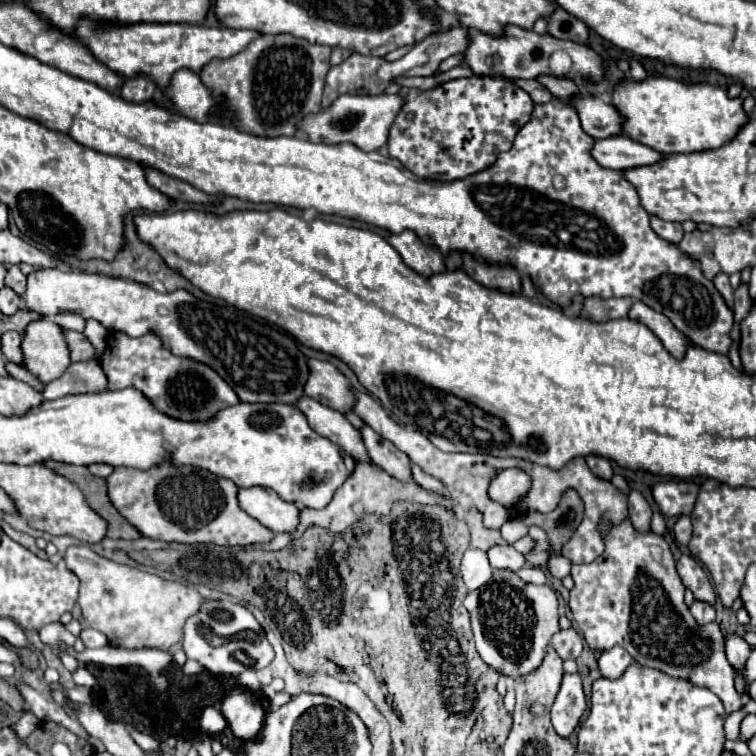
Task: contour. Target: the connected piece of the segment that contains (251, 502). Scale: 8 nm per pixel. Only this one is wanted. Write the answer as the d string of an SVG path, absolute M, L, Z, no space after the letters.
M239 489L237 501L245 513L255 517L261 525L265 525L271 531L285 533L297 529L299 509L295 507L295 503L279 499L271 489Z

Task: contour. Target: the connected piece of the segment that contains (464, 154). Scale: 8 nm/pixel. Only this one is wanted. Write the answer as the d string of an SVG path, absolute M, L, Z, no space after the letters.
M469 77L469 79L453 79L429 91L421 91L417 99L407 101L399 111L397 119L389 129L389 157L399 159L403 167L421 179L439 179L439 181L455 181L477 171L483 171L491 163L495 163L497 155L511 149L511 143L521 125L529 121L533 109L531 97L517 89L513 83L495 77Z

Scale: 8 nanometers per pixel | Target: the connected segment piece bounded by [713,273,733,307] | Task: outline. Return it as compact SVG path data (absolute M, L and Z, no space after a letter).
M719 273L719 275L713 279L713 283L715 283L717 291L723 295L725 303L731 307L731 303L733 303L733 289L731 289L731 285L729 285L729 277L727 277L725 273Z

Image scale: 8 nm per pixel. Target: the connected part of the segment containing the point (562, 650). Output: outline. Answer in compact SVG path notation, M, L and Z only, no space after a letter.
M571 627L571 629L555 633L551 637L551 645L561 659L577 659L583 651L583 637Z

